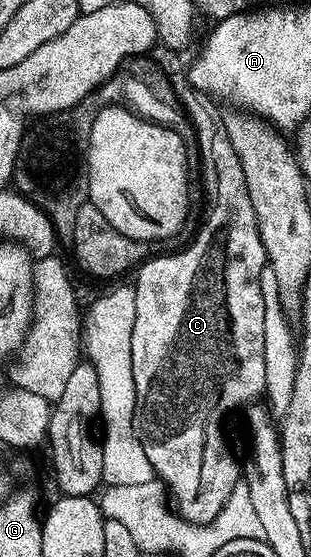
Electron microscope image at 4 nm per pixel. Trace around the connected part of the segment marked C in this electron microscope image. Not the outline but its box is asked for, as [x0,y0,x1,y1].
[133,105,268,522]

